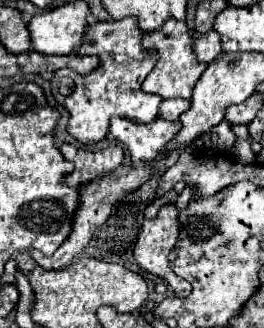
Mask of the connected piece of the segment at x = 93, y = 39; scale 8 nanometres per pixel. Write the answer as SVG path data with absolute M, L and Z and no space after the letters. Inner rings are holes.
M134 17L88 25L84 43L76 47L76 53L96 55L100 59L100 65L88 75L80 75L72 69L54 71L52 95L70 113L68 133L82 145L90 145L104 139L110 127L110 117L114 115L130 121L138 121L138 123L148 123L158 117L158 105L162 99L158 95L148 95L140 89L144 77L152 71L156 63L156 55L146 53L140 41L142 41L142 31L138 29L138 23ZM64 75L74 79L74 91L66 97L58 93L58 79Z

